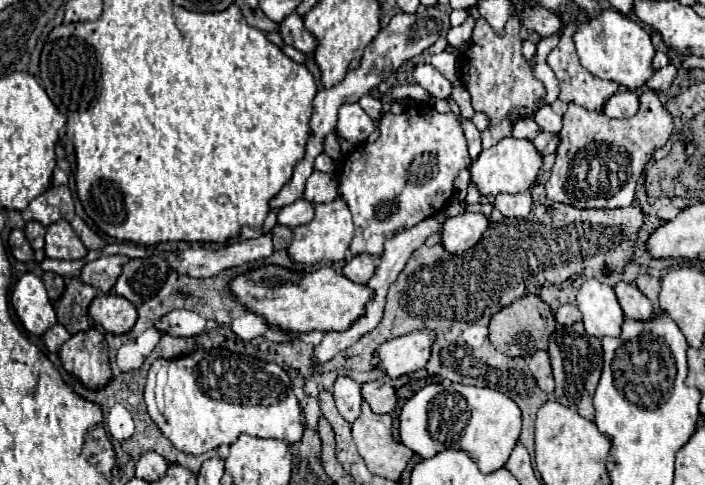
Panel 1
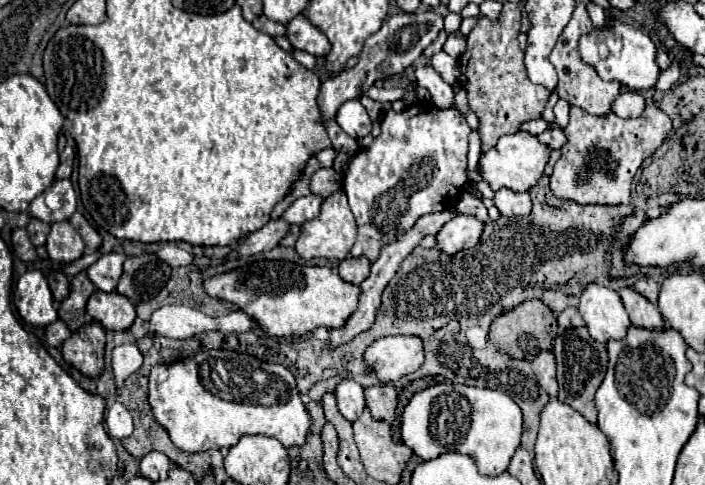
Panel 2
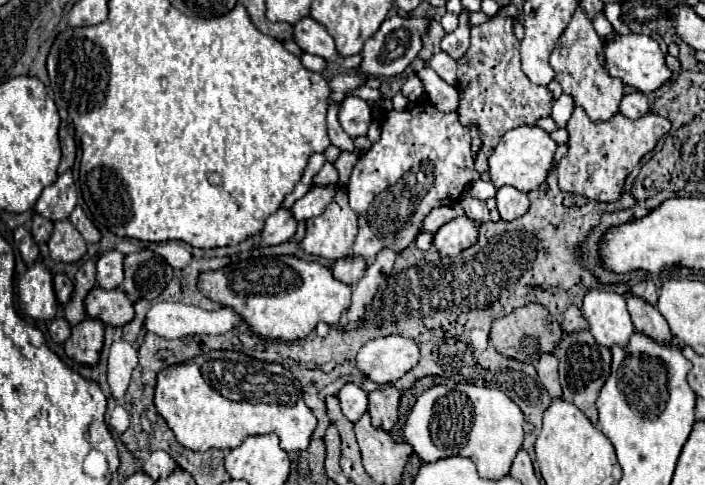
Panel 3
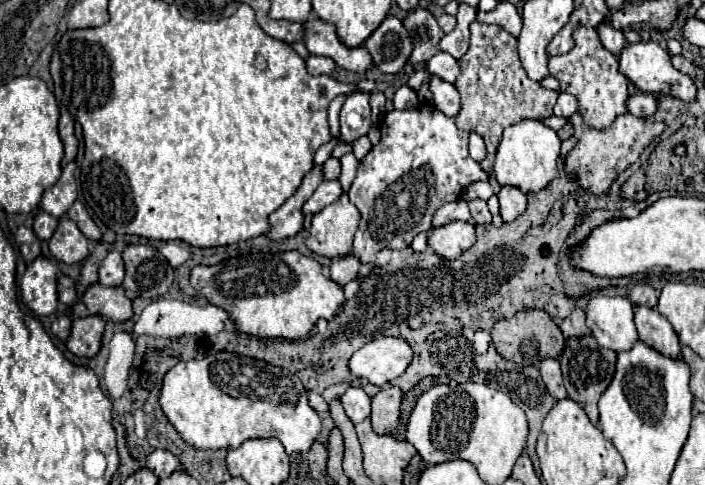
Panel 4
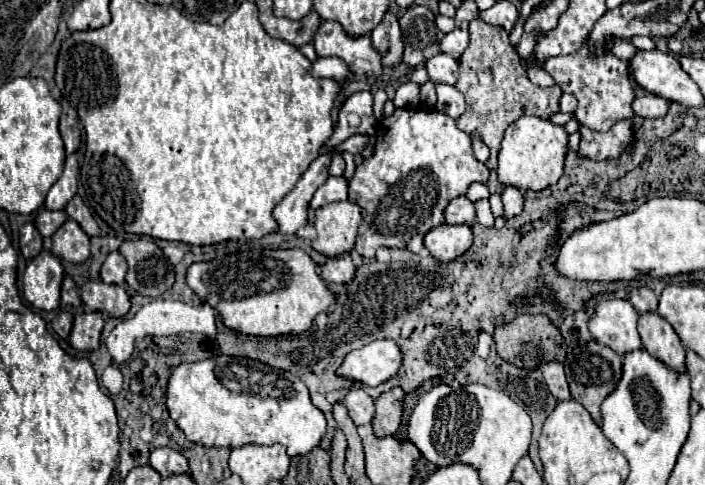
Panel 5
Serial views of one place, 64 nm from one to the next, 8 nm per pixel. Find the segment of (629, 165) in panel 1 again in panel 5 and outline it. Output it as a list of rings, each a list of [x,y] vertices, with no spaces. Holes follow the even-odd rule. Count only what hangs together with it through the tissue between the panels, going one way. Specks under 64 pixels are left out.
[[[620,120],[606,134],[594,132],[590,128],[580,126],[582,142],[580,154],[592,160],[610,160],[620,156],[620,152],[634,142],[634,124],[630,120]]]

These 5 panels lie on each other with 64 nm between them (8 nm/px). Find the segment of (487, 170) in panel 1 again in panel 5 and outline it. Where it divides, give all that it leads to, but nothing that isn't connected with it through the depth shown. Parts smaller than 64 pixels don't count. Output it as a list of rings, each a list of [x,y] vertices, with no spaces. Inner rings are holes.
[[[524,114],[504,132],[496,170],[498,180],[506,186],[540,192],[550,184],[556,184],[558,178],[564,174],[566,152],[568,152],[568,132],[564,130],[564,126],[556,126],[550,120]]]

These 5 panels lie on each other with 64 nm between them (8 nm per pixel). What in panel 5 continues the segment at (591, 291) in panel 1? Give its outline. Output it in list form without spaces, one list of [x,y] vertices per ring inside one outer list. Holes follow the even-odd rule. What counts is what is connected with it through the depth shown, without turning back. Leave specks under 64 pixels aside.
[[[606,300],[598,304],[588,328],[596,336],[596,342],[606,344],[616,354],[624,356],[636,348],[642,348],[636,324],[638,314],[628,300]]]

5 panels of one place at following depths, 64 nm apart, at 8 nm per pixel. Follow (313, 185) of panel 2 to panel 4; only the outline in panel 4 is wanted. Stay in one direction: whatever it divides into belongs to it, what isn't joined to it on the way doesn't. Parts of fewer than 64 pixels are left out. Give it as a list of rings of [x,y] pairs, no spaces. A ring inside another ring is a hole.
[[[330,156],[326,162],[324,162],[324,178],[326,180],[336,180],[340,176],[340,160]]]

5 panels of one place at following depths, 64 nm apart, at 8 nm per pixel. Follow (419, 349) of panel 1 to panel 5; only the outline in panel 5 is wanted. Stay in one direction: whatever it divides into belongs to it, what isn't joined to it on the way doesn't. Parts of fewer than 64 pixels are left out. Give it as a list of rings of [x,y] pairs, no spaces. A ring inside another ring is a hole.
[[[374,340],[350,352],[336,374],[366,386],[378,386],[400,370],[402,350],[394,340]]]

